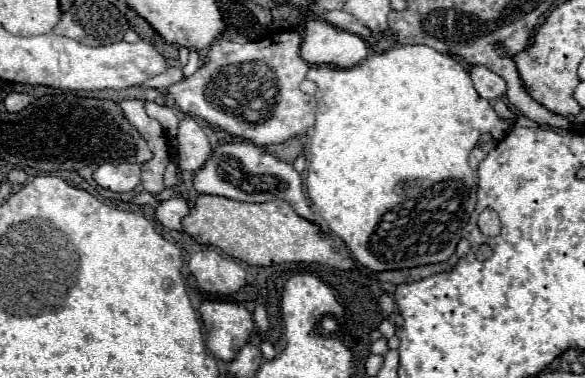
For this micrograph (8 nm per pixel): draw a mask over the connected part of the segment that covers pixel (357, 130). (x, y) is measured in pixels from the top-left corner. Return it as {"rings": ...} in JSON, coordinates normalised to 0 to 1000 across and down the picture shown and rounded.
{"rings":[[[685,119],[675,130],[665,130],[658,140],[638,140],[621,167],[603,172],[600,183],[579,183],[566,172],[535,172],[525,193],[525,209],[542,220],[542,315],[535,336],[532,362],[532,421],[528,421],[528,458],[525,458],[525,511],[528,529],[538,550],[538,571],[554,601],[569,622],[586,632],[600,664],[600,675],[627,712],[648,722],[665,712],[699,712],[713,701],[730,696],[754,696],[764,690],[788,632],[788,601],[798,590],[802,569],[812,553],[815,532],[815,468],[805,452],[798,415],[805,394],[815,384],[819,362],[826,352],[839,352],[843,368],[856,373],[867,357],[867,336],[874,341],[870,320],[860,320],[850,310],[843,283],[832,262],[826,262],[802,204],[802,188],[795,188],[774,151],[757,146],[730,119]]]}

